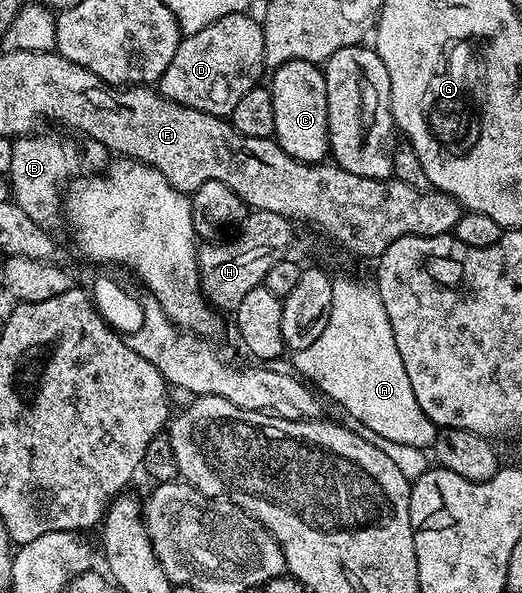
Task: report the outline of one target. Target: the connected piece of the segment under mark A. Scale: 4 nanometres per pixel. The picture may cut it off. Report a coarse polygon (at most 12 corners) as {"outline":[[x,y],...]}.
{"outline":[[337,278],[293,372],[367,434],[429,450],[388,311]]}

